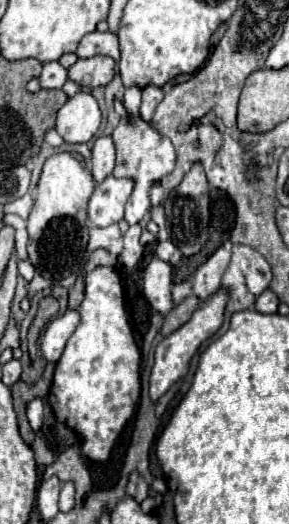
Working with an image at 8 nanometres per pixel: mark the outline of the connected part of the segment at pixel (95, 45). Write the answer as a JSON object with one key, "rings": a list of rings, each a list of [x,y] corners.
{"rings":[[[94,31],[90,35],[86,35],[76,50],[78,57],[94,57],[94,55],[108,55],[114,61],[120,59],[120,51],[118,51],[118,37],[110,31],[100,33]]]}

